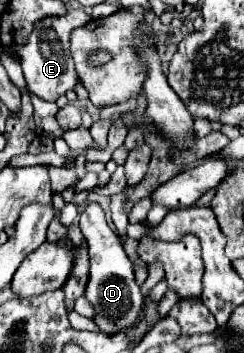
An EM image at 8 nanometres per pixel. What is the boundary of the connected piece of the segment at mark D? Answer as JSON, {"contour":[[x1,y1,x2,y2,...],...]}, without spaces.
{"contour":[[90,203,84,209,84,213,80,215,80,229,88,241,88,253,90,253,90,281,86,287,86,299,96,309,96,325,104,333,114,335,126,329,136,319,142,307,142,293,134,281,134,269,122,249,120,237,108,227,104,211,98,203]]}

